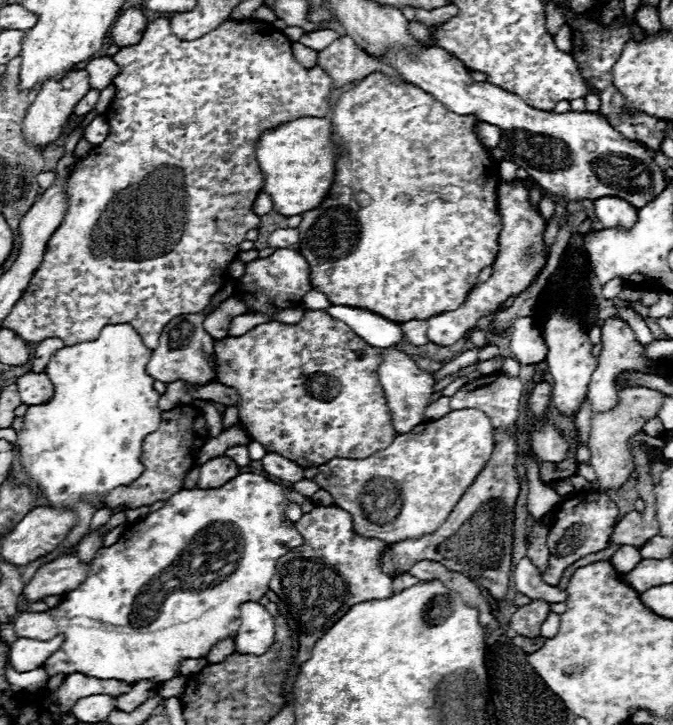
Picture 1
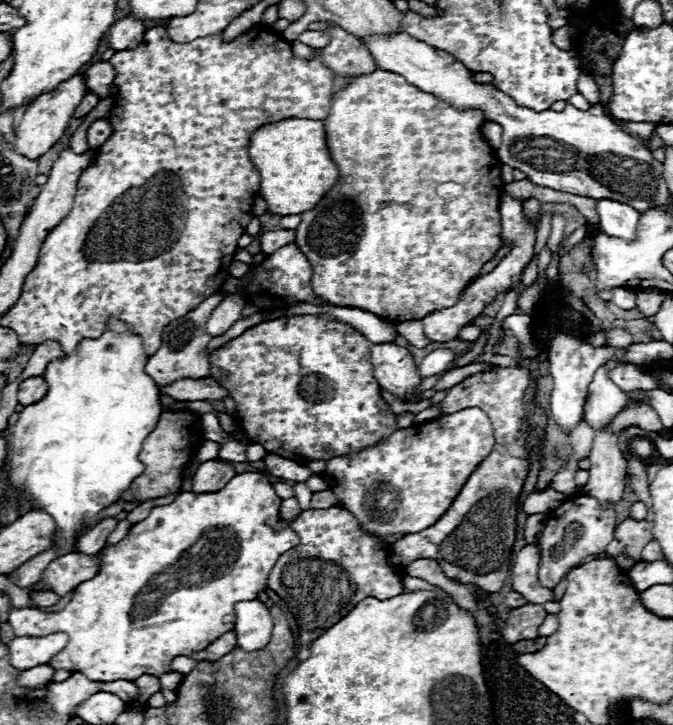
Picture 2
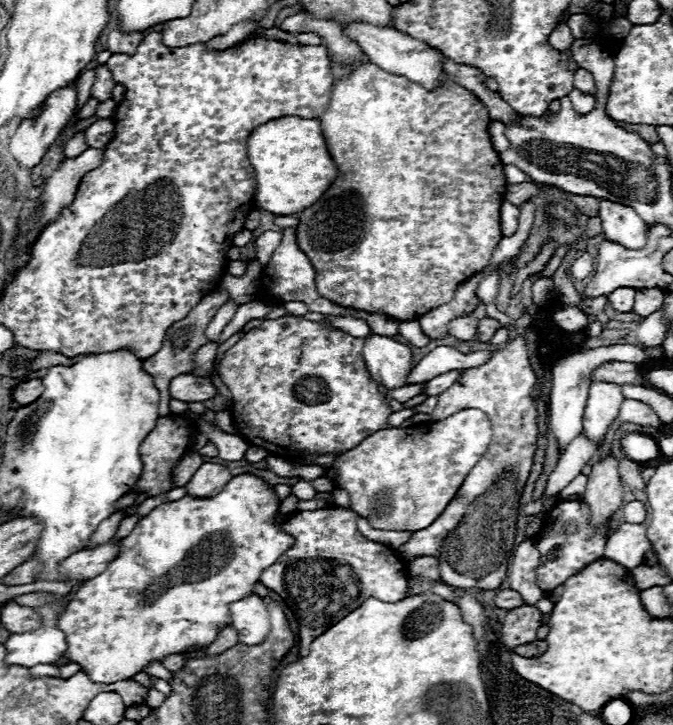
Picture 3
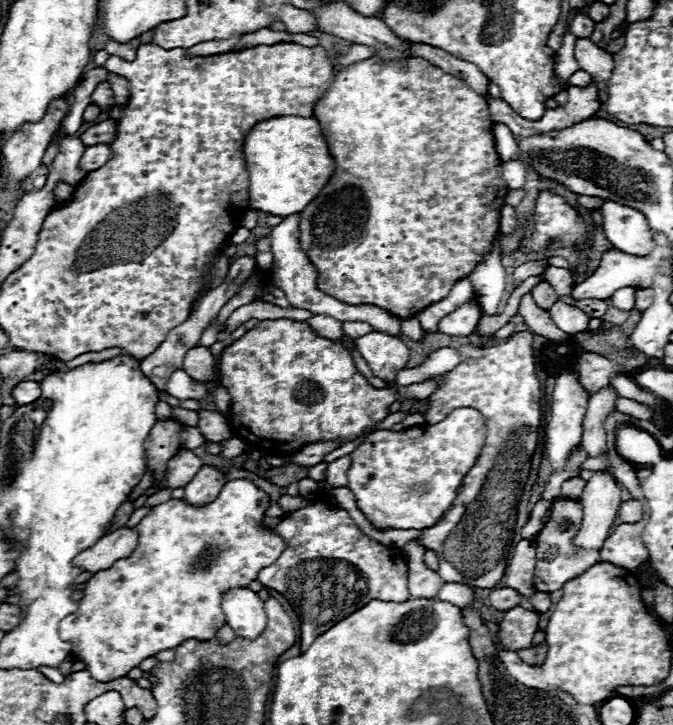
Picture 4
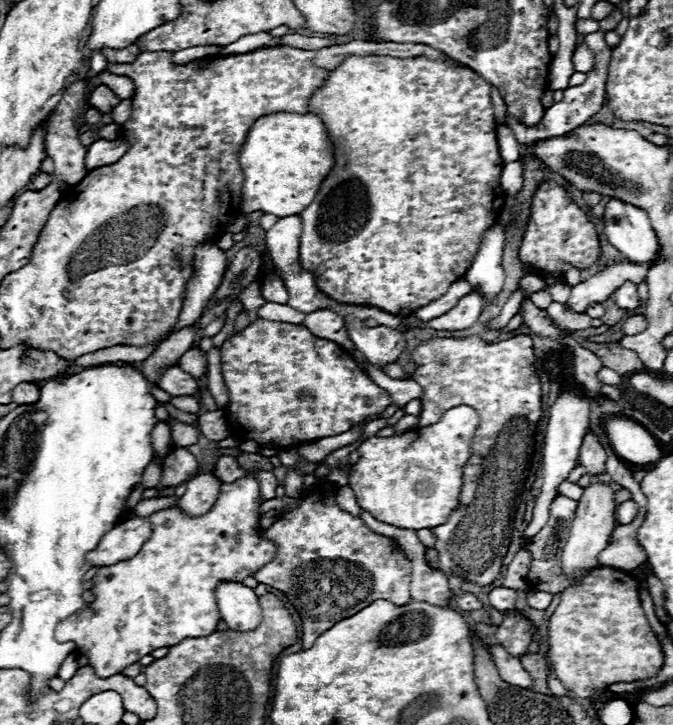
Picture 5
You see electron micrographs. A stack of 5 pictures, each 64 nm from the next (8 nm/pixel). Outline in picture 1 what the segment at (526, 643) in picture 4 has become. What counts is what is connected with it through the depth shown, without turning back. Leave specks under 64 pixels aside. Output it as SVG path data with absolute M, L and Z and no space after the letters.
M534 600L526 606L520 606L512 614L506 636L508 638L516 638L516 636L536 638L536 636L540 636L540 626L548 614L550 614L550 608L548 608L548 602L544 602L544 600Z

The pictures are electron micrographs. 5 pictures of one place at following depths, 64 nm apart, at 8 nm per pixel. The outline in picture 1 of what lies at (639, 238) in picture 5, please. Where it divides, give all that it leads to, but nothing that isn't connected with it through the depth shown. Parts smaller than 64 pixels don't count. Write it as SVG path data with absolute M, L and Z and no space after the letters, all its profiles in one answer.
M620 198L594 200L594 212L604 228L632 228L638 220L638 210Z

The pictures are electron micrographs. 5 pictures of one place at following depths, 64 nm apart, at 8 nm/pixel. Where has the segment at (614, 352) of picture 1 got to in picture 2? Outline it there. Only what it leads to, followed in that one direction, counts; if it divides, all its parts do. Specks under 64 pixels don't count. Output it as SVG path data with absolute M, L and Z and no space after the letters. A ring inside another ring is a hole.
M618 328L618 330L612 330L608 334L608 344L616 346L616 348L628 348L632 344L632 336L626 330ZM610 360L604 366L600 366L594 374L594 380L588 386L588 398L584 406L584 420L592 430L604 428L624 406L626 406L626 394L620 390L614 382L606 378L608 368L622 364L618 360Z

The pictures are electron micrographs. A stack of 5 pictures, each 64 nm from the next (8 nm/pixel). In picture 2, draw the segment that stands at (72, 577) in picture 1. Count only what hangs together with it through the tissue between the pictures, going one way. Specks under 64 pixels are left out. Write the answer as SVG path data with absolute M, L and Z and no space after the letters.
M70 552L52 560L46 566L42 574L42 582L50 586L50 592L64 596L70 590L74 590L80 582L94 578L98 570L100 570L98 554L88 556L82 552Z

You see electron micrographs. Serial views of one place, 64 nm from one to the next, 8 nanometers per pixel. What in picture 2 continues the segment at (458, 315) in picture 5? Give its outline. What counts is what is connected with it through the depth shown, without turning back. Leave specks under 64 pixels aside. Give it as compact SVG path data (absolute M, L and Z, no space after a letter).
M470 322L470 324L466 324L466 328L460 330L460 336L458 338L460 340L466 340L466 342L476 342L478 336L480 336L480 328L474 322Z

